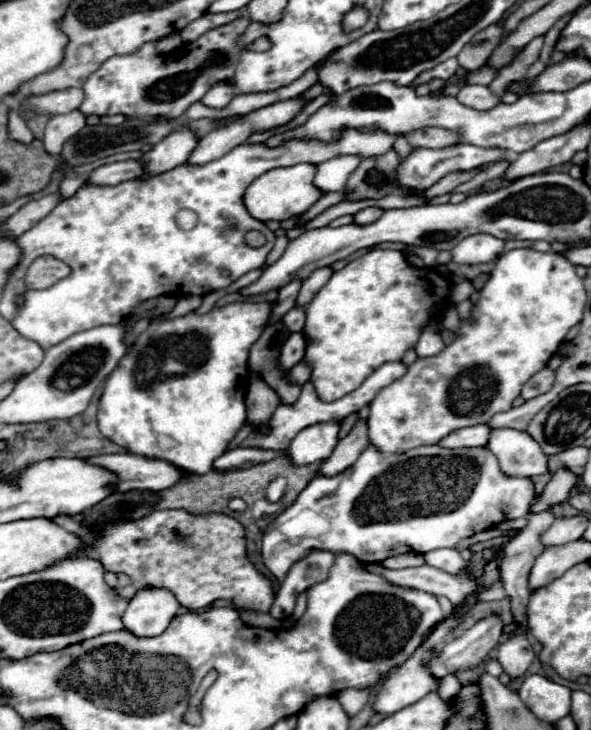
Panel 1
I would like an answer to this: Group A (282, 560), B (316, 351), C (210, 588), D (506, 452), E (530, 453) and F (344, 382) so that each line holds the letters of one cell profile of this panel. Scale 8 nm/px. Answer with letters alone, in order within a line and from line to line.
A
B F
C
D E

